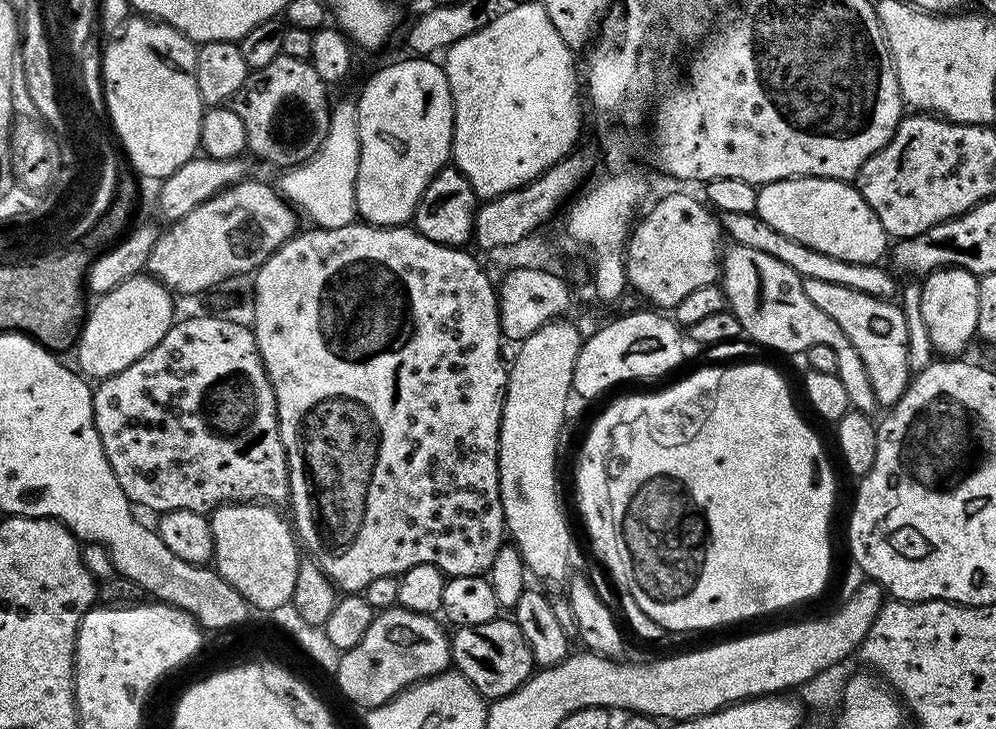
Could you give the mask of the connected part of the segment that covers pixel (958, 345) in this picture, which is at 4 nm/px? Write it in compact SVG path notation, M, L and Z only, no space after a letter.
M939 268L923 277L921 292L922 317L935 351L948 358L959 357L960 351L977 339L978 277L964 268Z

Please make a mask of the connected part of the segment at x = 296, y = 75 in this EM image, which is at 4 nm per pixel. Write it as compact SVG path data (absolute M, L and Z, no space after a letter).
M279 56L270 62L270 66L262 66L249 71L242 90L234 98L234 107L238 118L242 118L246 125L247 151L253 152L260 160L273 164L279 170L287 170L304 164L309 158L315 156L328 133L328 127L332 121L330 103L328 104L329 85L312 68L307 60Z

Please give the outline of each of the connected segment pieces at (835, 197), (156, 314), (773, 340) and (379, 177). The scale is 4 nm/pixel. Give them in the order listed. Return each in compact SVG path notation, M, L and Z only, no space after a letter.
M821 176L775 180L757 191L755 214L778 234L851 264L880 264L890 248L889 234L866 198L843 180L823 180Z
M148 274L132 276L126 282L122 282L122 286L99 297L95 301L97 304L93 308L91 305L90 311L87 313L84 328L80 331L80 339L74 348L76 360L80 363L79 371L85 377L99 382L107 376L118 374L118 370L126 370L126 366L130 366L130 362L134 362L145 356L150 350L154 350L154 346L158 346L158 342L162 342L162 338L173 326L172 299L174 299L173 293L159 280Z
M737 243L729 247L722 254L720 285L724 289L727 307L742 322L745 335L776 352L804 354L815 344L830 346L834 358L838 358L836 375L846 386L849 405L857 412L875 413L878 405L874 386L870 386L870 374L866 374L858 350L854 350L846 334L842 334L842 326L806 298L804 280L794 274L786 262L778 262L778 258L770 258L770 254Z
M407 58L380 68L355 97L360 161L356 179L356 210L361 221L378 228L404 226L415 217L416 207L426 186L437 172L453 159L452 132L455 130L455 106L447 74L432 58Z

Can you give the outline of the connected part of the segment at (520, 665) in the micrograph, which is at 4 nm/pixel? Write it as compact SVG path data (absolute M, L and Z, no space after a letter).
M497 618L474 626L457 627L451 633L450 643L455 671L466 677L485 698L499 698L518 690L533 674L532 651L515 619Z

